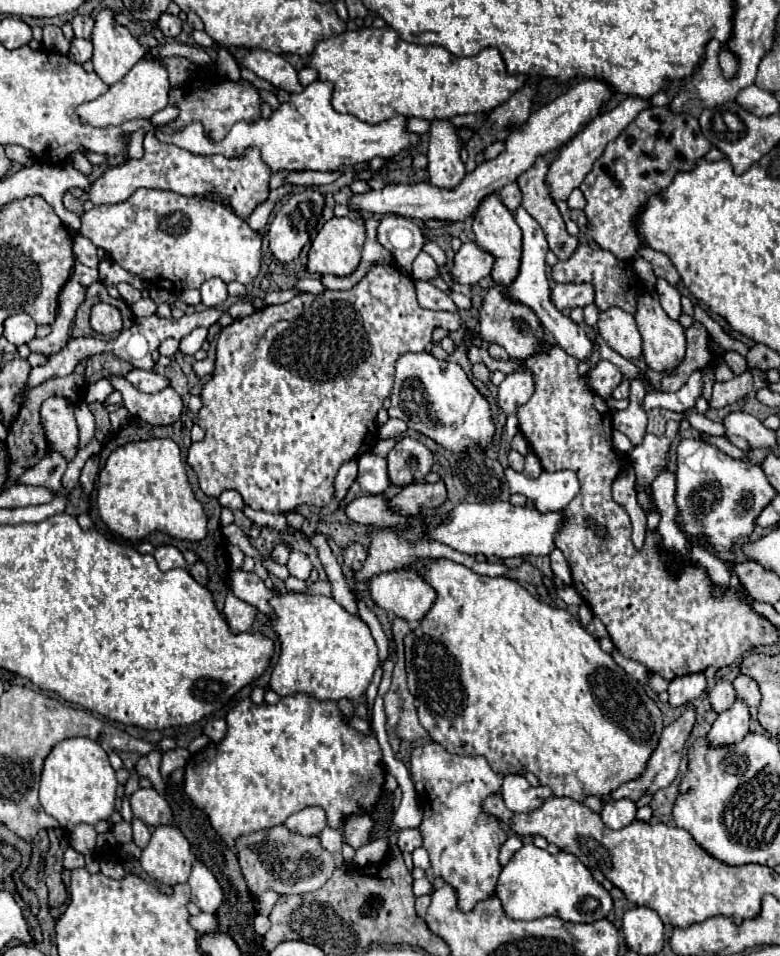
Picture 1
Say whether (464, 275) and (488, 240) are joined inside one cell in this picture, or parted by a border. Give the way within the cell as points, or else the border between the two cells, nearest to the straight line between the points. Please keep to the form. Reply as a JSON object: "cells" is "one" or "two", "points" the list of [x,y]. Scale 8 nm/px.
{"cells":"two","points":[[474,241],[483,250],[487,250],[488,253],[495,256],[495,263],[493,264],[490,277]]}

